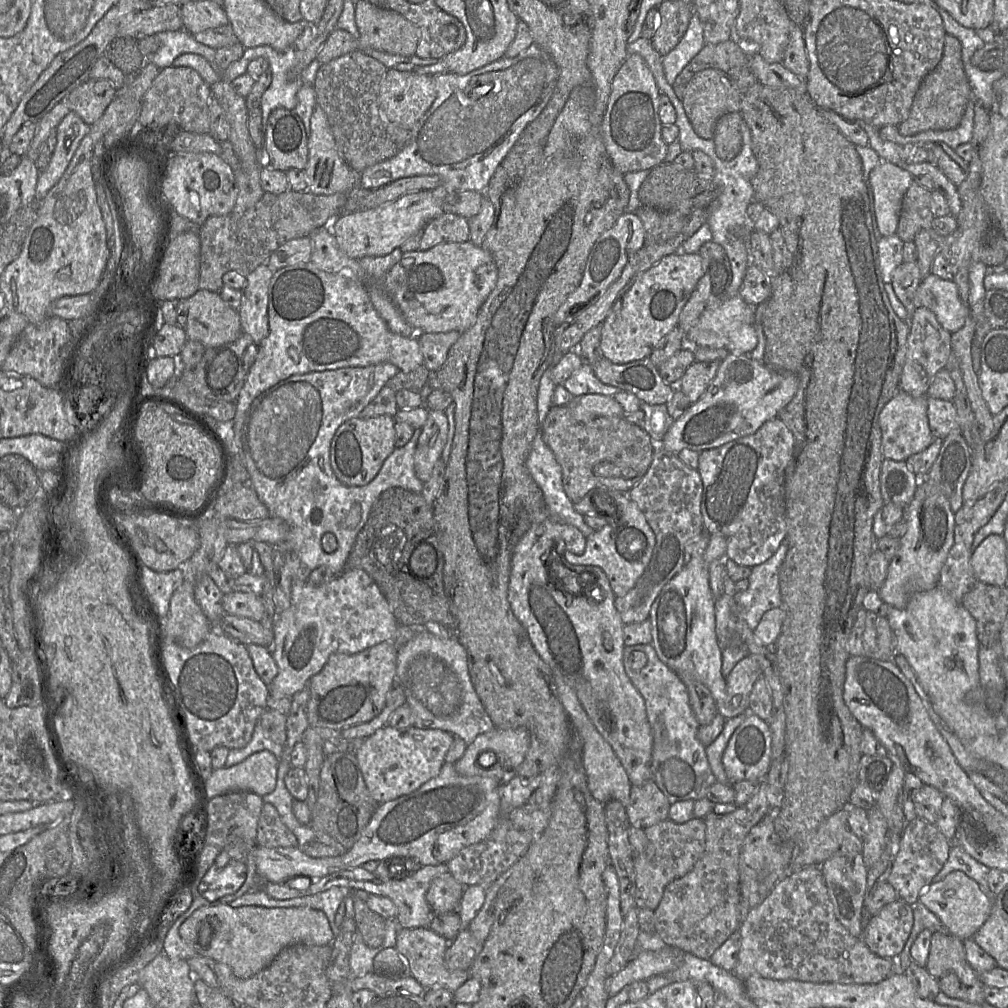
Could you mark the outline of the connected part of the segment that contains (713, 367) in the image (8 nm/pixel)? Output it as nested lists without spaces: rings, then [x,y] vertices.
[[[719,361],[693,362],[685,371],[678,384],[673,387],[681,390],[689,401],[694,404],[705,393],[716,376]]]

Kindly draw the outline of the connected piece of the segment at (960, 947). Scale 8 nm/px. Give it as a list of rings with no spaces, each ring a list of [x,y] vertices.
[[[933,931],[926,969],[939,984],[940,991],[948,997],[973,1004],[986,1002],[983,992],[984,984],[968,963],[964,943],[959,938],[945,931]]]

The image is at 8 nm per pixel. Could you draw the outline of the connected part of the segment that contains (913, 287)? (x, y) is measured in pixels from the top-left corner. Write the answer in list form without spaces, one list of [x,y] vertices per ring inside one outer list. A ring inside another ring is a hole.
[[[903,262],[892,273],[891,284],[897,298],[909,314],[909,321],[917,307],[915,293],[922,281],[917,262]]]

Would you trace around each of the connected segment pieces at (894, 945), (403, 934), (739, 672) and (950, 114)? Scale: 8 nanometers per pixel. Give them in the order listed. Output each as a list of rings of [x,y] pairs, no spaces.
[[[898,899],[868,918],[861,938],[875,955],[897,959],[910,936],[913,924],[914,913],[911,905]]]
[[[400,928],[397,934],[395,949],[408,965],[408,973],[425,989],[442,987],[451,992],[457,990],[469,977],[469,971],[449,970],[444,961],[449,941],[430,928]]]
[[[750,654],[741,659],[726,678],[726,697],[716,701],[717,712],[726,720],[749,712],[749,695],[762,675],[758,661]]]
[[[945,35],[943,55],[939,64],[925,76],[914,97],[908,118],[898,126],[903,136],[911,136],[926,130],[950,130],[959,126],[974,96],[962,61],[962,45],[954,36]]]

